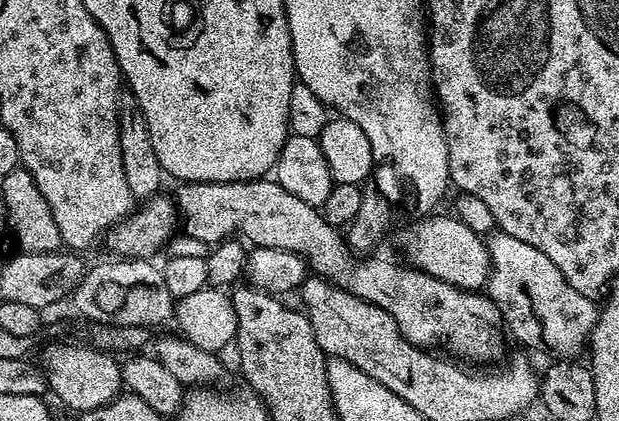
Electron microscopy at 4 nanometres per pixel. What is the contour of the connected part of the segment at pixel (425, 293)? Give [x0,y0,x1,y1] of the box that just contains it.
[174,176,505,364]

